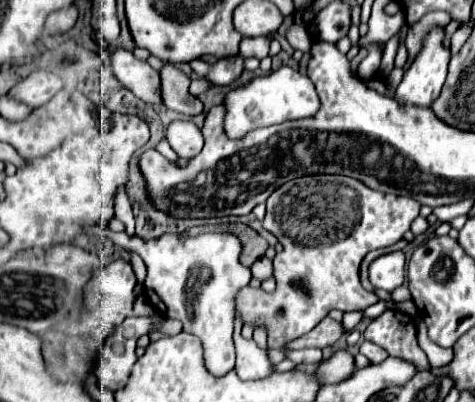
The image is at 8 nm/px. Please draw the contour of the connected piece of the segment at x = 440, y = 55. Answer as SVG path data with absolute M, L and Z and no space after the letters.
M433 27L423 37L421 51L417 53L397 87L397 101L407 105L431 107L445 83L447 63L451 59L451 51L443 45L443 39L443 27Z

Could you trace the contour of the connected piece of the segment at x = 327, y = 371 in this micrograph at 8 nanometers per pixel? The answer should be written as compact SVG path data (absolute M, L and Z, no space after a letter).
M337 351L329 361L323 361L319 365L315 375L321 379L323 385L327 385L327 383L339 383L347 379L353 371L355 371L353 355L347 351Z

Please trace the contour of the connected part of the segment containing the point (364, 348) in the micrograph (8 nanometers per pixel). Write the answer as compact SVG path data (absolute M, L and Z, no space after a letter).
M363 341L363 345L359 347L359 353L363 353L363 355L371 361L371 365L381 363L381 361L385 361L385 359L389 357L389 355L387 355L387 351L383 351L379 345L369 343L369 341Z

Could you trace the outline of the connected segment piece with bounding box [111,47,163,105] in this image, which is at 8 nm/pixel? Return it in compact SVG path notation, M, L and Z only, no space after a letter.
M117 47L111 53L111 71L123 87L133 91L133 95L145 103L163 103L159 99L159 71L155 71L147 61L139 61L131 51Z

